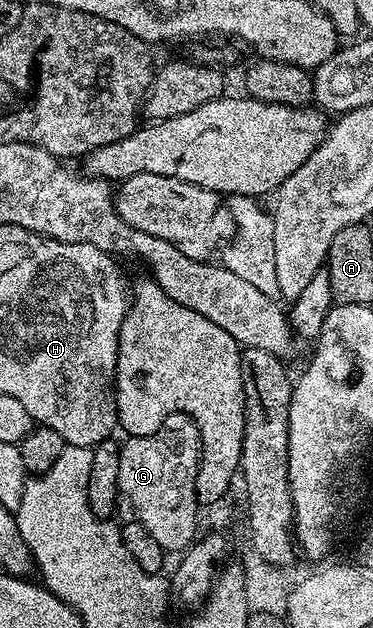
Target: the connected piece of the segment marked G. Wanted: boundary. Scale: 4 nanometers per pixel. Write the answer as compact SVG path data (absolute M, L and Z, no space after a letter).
M168 414L157 432L128 437L126 441L119 448L120 495L125 500L127 497L128 504L135 509L134 517L149 528L153 540L157 540L165 552L186 550L200 533L197 472L203 439L199 436L198 424L187 414Z

